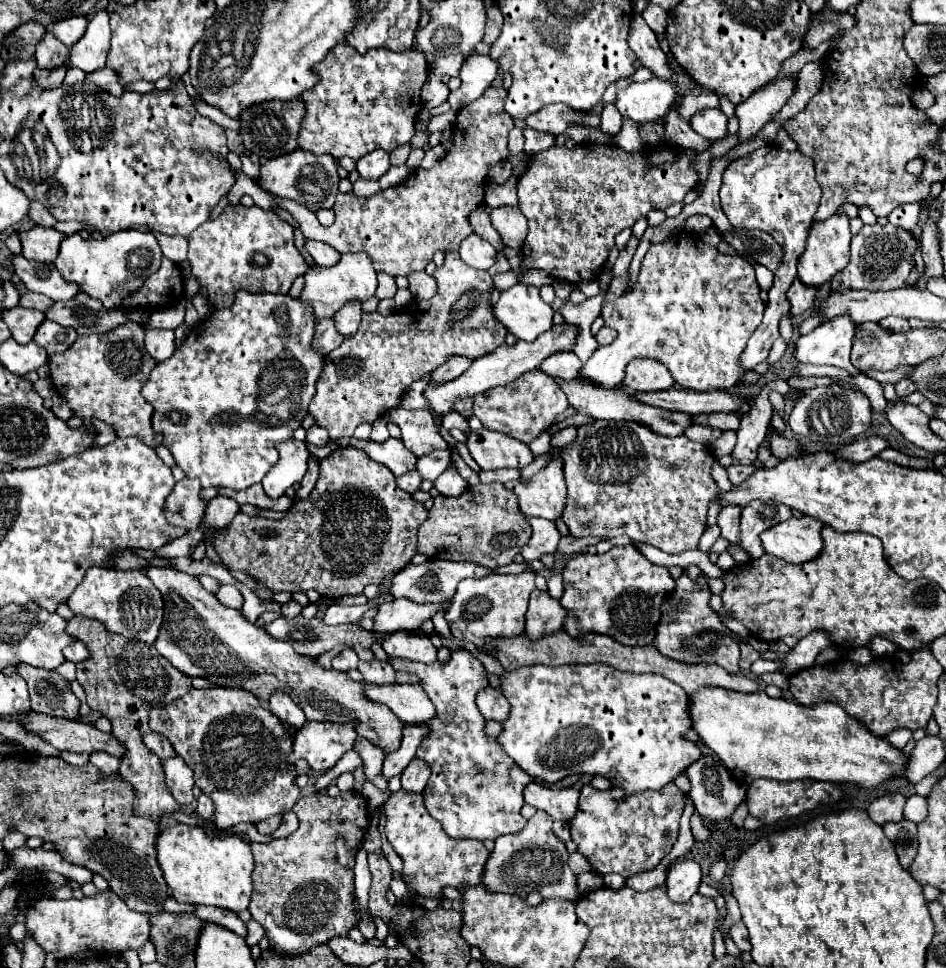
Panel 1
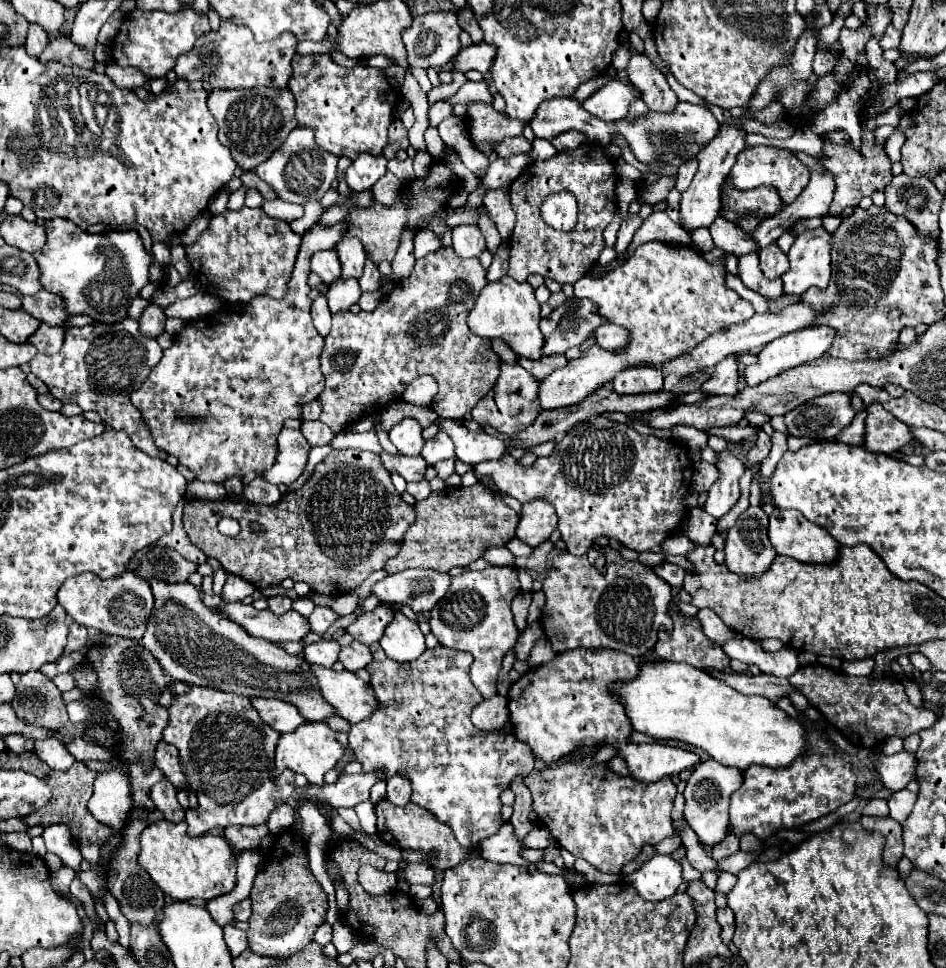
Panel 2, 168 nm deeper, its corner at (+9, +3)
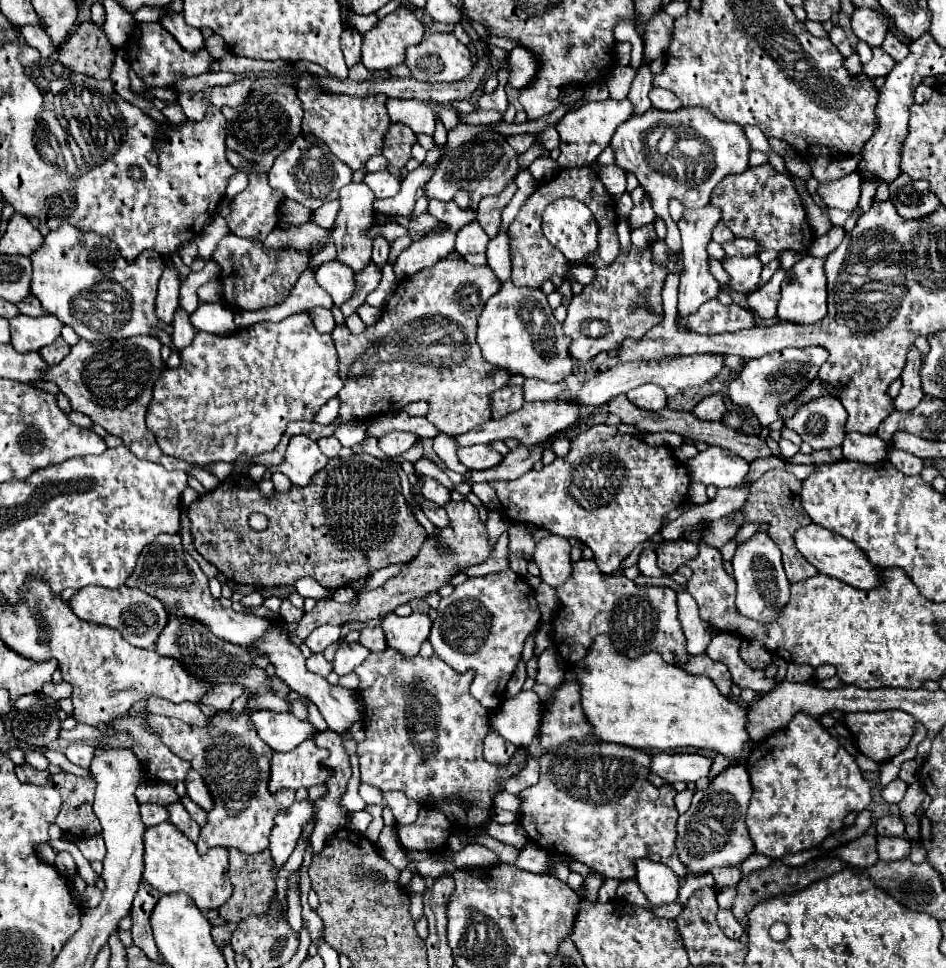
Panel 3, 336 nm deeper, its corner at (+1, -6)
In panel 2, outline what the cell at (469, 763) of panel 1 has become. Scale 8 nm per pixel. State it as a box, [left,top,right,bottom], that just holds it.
[349,644,535,848]

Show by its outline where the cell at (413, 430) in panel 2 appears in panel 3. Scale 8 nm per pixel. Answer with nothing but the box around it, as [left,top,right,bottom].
[379,431,419,457]

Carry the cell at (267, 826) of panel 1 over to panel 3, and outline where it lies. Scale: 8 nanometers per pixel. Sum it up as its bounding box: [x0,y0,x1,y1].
[211,849,275,949]

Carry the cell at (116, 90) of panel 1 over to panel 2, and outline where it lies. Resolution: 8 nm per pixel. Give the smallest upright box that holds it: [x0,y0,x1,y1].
[105,64,149,88]

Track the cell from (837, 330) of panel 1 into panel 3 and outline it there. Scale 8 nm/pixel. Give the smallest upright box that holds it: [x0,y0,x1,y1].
[727,347,827,427]

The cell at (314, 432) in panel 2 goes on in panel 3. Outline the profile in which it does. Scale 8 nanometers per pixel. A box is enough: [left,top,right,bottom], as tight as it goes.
[317,437,341,457]

